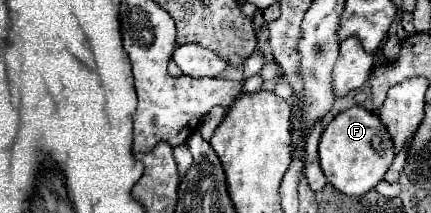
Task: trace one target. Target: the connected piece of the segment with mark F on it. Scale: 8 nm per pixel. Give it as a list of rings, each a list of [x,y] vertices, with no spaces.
[[[353,106],[331,120],[321,134],[319,156],[327,180],[347,196],[363,196],[375,188],[395,158],[393,142],[387,130],[383,130],[379,118],[363,106]]]

